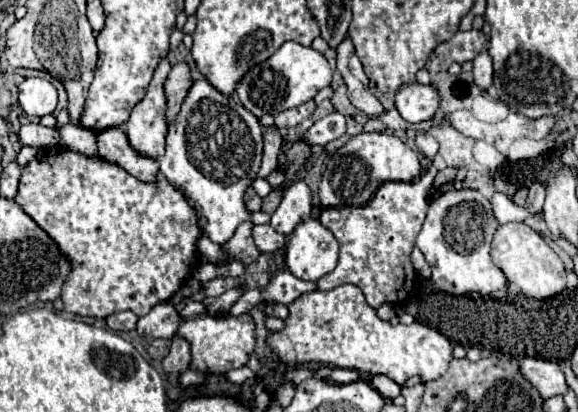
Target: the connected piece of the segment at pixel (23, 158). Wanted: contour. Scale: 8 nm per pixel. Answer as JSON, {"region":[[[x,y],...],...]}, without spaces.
{"region":[[[22,146],[22,148],[20,148],[20,152],[18,152],[16,162],[18,162],[20,166],[24,166],[24,164],[28,164],[30,160],[38,158],[38,156],[42,156],[42,152],[40,152],[38,148],[32,148],[32,146]]]}

